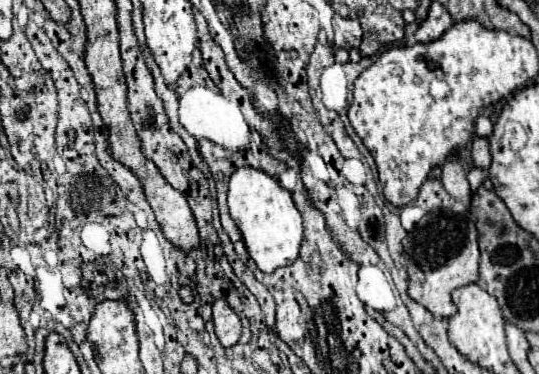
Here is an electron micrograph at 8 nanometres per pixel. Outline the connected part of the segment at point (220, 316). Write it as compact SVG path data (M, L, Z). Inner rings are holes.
M224 299L214 301L212 323L214 323L214 331L216 331L216 337L222 347L236 345L236 341L240 339L240 333L242 333L242 325L240 325L238 315L230 309L230 305Z

